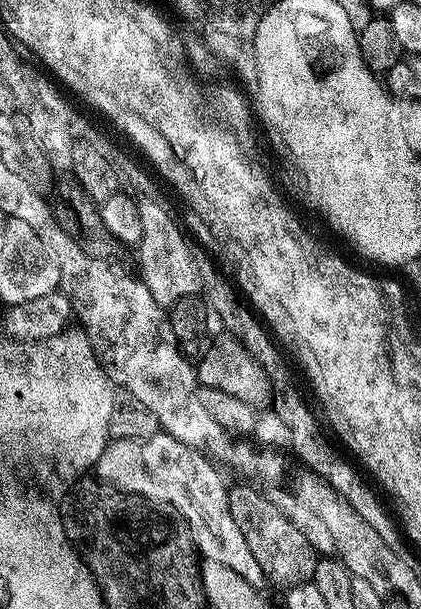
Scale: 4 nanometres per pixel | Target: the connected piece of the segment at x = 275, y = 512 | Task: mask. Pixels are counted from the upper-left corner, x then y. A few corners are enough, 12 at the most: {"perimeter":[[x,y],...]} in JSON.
{"perimeter":[[244,481],[230,514],[281,589],[311,584],[318,556],[291,514]]}

